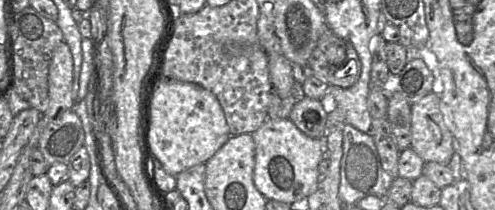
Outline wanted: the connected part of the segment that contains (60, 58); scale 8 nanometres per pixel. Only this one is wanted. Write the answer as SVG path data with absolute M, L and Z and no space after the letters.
M64 41L53 52L48 71L49 105L43 116L54 119L71 110L74 105L72 98L73 57L69 46Z

